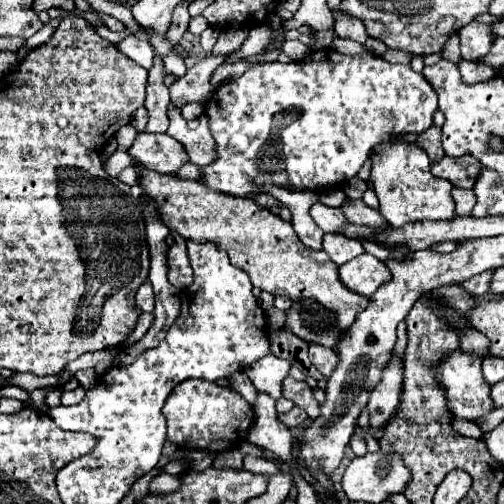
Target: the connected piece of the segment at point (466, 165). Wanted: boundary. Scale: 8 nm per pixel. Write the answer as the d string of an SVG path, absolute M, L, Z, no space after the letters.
M444 156L442 160L432 164L432 174L452 182L452 186L456 188L472 188L478 178L478 170L480 170L478 160L472 156L462 158Z

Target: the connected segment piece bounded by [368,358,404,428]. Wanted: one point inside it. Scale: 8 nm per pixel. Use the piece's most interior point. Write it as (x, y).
(384, 399)

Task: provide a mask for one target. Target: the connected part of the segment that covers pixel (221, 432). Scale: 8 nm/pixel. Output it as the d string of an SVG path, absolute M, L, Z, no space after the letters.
M190 378L170 392L170 398L164 404L164 416L168 420L168 440L172 444L216 454L240 446L252 426L254 410L236 390L218 386L216 382Z

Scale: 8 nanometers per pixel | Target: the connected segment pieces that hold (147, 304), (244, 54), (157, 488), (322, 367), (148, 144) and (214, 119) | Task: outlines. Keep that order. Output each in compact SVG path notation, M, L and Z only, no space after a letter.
M150 282L140 286L140 290L136 294L136 302L138 302L138 308L144 310L144 312L152 312L154 310L154 290L152 290Z
M260 24L256 28L250 30L250 36L248 40L242 44L242 48L234 54L230 54L226 58L226 62L238 62L238 60L250 60L252 56L260 54L262 48L266 48L266 44L274 37L274 32L271 30L272 26L268 24Z
M162 472L151 481L149 492L153 494L168 494L173 492L179 488L180 478L182 478L182 474L170 475Z
M308 344L308 352L310 352L310 362L312 362L312 366L314 366L324 378L328 378L328 376L332 374L332 370L334 370L336 362L338 362L336 352L330 350L330 348L324 348L324 346L320 346L320 344Z
M142 132L128 152L136 164L164 174L176 174L190 160L184 146L168 134Z
M322 48L322 50L312 52L312 56L302 60L302 62L292 62L292 64L260 62L258 66L248 68L240 78L218 86L216 92L212 94L212 100L208 102L210 132L212 132L214 140L218 142L218 160L214 164L202 168L204 170L202 182L206 182L210 188L214 188L218 192L234 194L234 196L242 196L242 198L258 194L258 184L276 184L276 186L294 184L294 186L306 186L312 190L318 190L326 184L342 184L342 182L346 182L358 174L362 164L368 160L370 150L378 142L388 140L392 132L398 132L398 134L418 132L420 134L426 128L430 128L432 126L432 114L436 112L436 108L438 108L438 96L436 96L434 88L430 86L430 82L422 74L414 72L408 64L390 64L372 52L366 52L362 56L346 56L346 54L338 54L332 48Z

